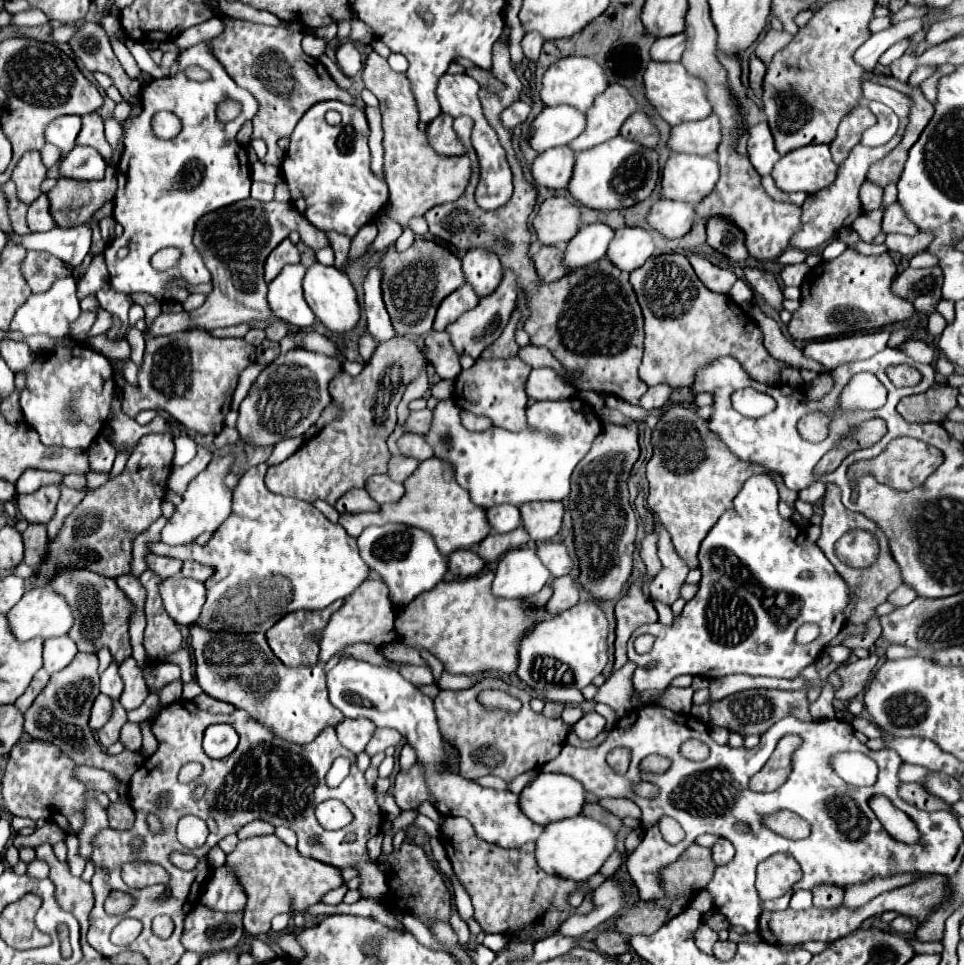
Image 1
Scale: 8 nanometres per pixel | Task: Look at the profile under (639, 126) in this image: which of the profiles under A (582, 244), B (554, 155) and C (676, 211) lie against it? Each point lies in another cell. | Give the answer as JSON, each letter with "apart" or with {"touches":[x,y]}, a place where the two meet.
{"A":"apart","B":"apart","C":"apart"}

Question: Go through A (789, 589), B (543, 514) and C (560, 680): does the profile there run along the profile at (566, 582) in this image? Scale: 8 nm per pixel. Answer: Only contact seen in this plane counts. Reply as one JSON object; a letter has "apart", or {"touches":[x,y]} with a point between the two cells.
{"A":"apart","B":"apart","C":{"touches":[564,610]}}

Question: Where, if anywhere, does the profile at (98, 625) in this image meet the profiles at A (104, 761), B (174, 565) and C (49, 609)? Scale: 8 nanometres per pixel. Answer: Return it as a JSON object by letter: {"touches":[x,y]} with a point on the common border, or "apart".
{"A":{"touches":[88,652]},"B":"apart","C":{"touches":[67,604]}}

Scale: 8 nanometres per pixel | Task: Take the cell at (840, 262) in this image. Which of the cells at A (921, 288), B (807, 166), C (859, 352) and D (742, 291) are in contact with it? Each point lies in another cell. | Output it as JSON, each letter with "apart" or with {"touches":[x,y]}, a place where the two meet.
{"A":{"touches":[899,295]},"B":"apart","C":{"touches":[814,339]},"D":"apart"}

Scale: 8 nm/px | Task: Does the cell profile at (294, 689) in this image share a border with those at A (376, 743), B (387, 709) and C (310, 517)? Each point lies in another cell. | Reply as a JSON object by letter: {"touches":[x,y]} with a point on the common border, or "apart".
{"A":"apart","B":{"touches":[329,697]},"C":{"touches":[226,631]}}

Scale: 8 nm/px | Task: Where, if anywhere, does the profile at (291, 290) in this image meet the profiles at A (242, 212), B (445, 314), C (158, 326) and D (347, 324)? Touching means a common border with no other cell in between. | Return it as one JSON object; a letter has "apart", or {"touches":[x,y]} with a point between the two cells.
{"A":{"touches":[272,312]},"B":"apart","C":"apart","D":{"touches":[304,296]}}

